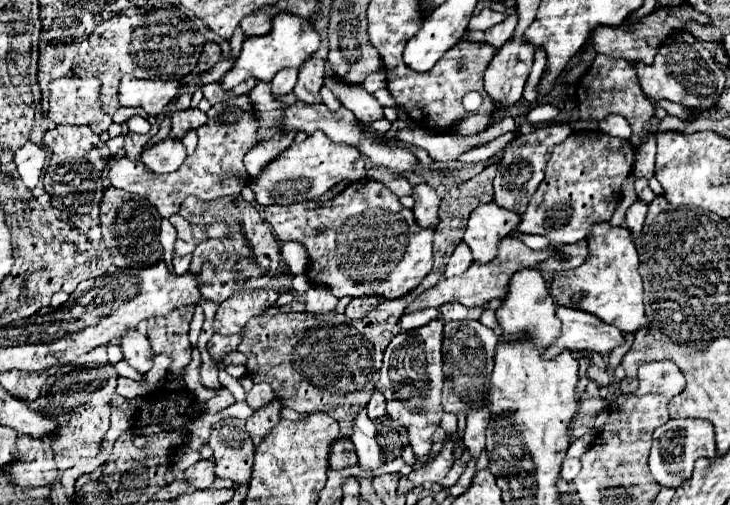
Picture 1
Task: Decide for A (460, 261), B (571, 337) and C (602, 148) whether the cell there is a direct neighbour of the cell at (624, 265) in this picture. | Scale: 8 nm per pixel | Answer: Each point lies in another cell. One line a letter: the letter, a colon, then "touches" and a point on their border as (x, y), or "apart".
A: apart
B: touches (593, 315)
C: touches (595, 225)

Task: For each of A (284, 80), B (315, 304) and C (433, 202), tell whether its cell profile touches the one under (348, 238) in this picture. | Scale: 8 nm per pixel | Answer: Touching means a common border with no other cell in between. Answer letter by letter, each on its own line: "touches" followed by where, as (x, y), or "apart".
A: apart
B: touches (328, 290)
C: touches (422, 226)

